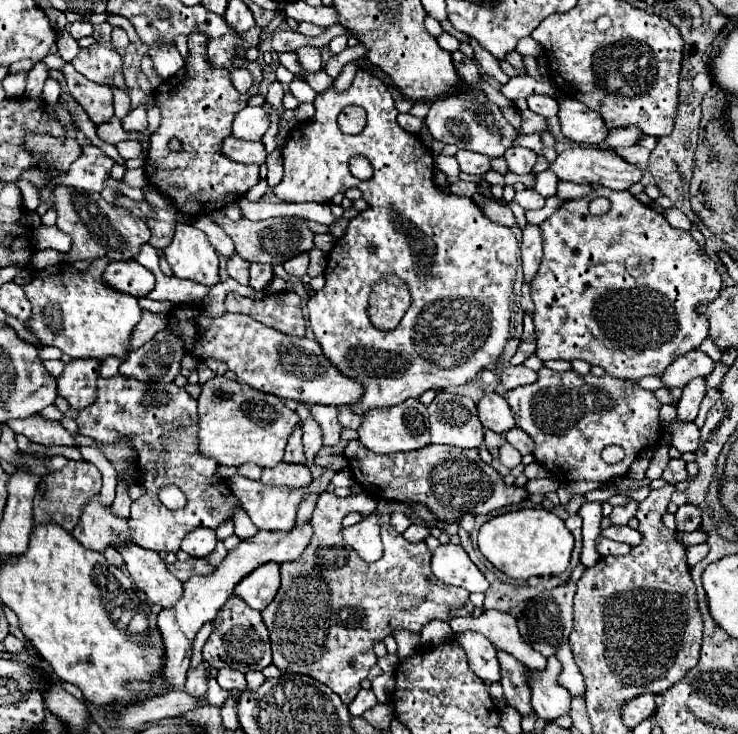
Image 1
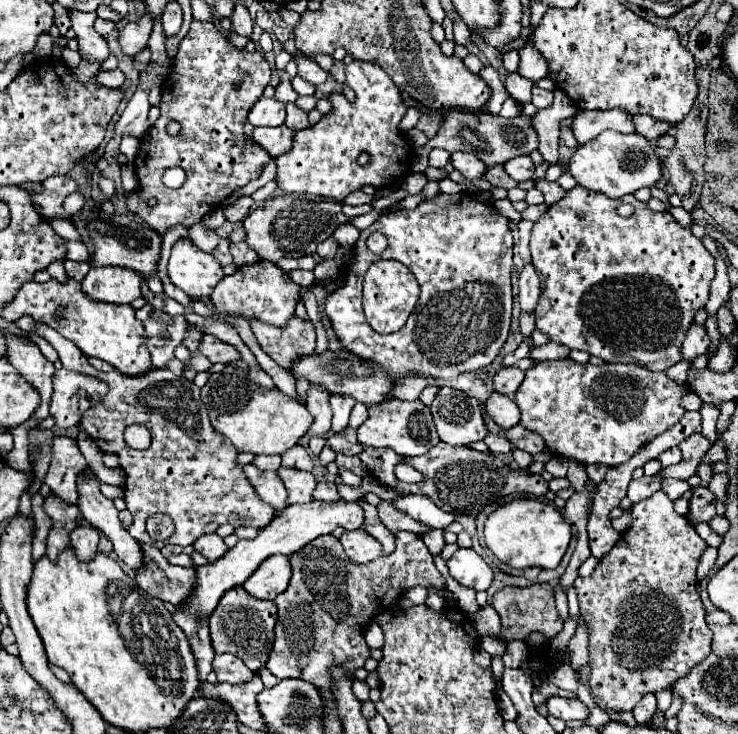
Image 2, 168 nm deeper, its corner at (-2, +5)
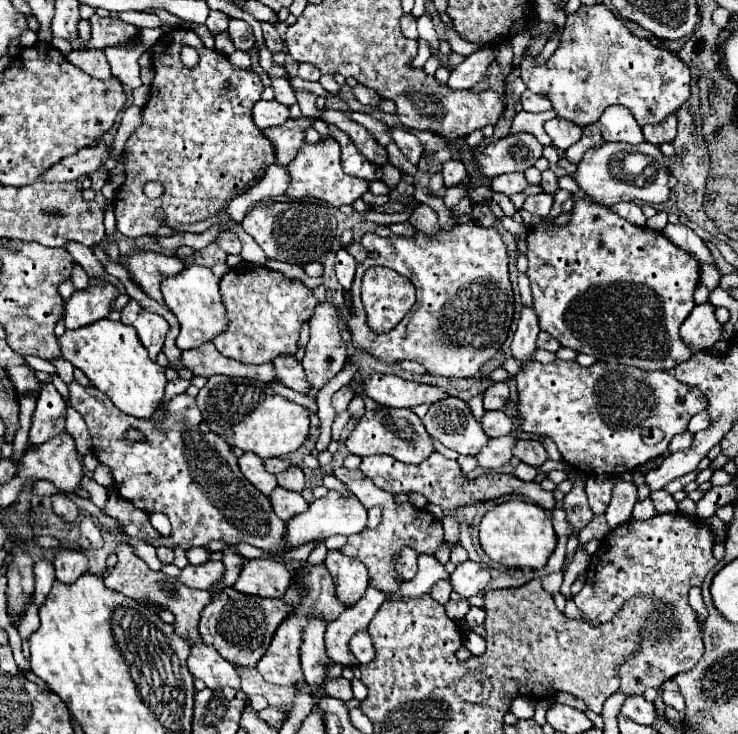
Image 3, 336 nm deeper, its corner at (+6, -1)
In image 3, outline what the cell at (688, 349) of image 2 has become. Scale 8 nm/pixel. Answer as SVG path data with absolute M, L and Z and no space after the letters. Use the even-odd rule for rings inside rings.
M710 302L696 306L692 314L682 322L680 336L694 350L710 350L714 340L720 340L722 324L714 318L714 306Z

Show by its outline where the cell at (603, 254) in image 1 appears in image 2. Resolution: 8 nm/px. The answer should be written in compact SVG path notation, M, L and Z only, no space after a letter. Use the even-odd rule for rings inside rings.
M582 186L572 188L570 192L566 192L566 196L552 204L546 214L534 222L532 228L532 236L530 236L530 252L532 252L532 264L534 270L540 276L540 284L542 284L542 296L536 308L536 328L544 334L548 334L554 342L564 344L568 348L576 348L576 350L586 350L592 356L600 356L604 362L634 362L638 366L644 366L648 370L668 370L670 366L674 366L676 362L682 360L680 348L684 342L684 336L690 328L690 324L694 322L694 316L700 308L706 306L708 302L708 290L710 290L710 282L714 280L714 258L710 256L710 252L704 248L702 240L698 240L688 228L682 228L670 212L650 212L646 208L644 202L638 202L632 194L624 196L624 198L608 198L600 192L590 192ZM620 202L628 202L632 204L636 210L632 216L624 218L616 212L616 208L620 206Z

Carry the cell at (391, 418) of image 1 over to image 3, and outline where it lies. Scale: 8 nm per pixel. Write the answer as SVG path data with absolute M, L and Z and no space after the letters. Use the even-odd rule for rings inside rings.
M366 402L366 414L360 418L356 428L346 440L346 448L350 454L356 456L370 456L370 454L388 454L404 464L420 464L432 452L432 438L428 436L422 420L408 408L394 408L386 410L386 406L378 406L374 402Z

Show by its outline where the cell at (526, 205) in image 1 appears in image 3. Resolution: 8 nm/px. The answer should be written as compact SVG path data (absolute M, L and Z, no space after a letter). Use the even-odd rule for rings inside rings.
M536 194L536 196L528 196L524 202L524 210L528 210L534 216L548 216L552 208L552 198L548 194Z

